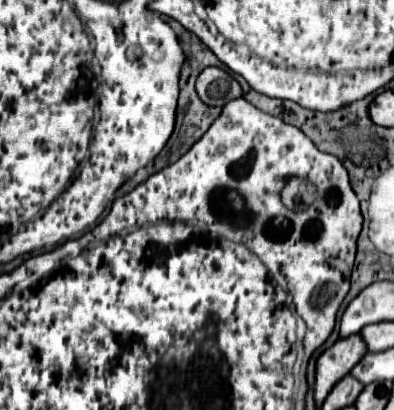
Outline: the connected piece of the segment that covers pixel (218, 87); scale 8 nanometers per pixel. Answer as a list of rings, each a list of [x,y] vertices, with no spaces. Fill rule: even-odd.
[[[206,67],[198,75],[196,91],[206,105],[218,105],[218,107],[224,107],[226,93],[228,93],[228,99],[242,97],[240,85],[230,77],[230,73],[226,73],[220,67]]]

